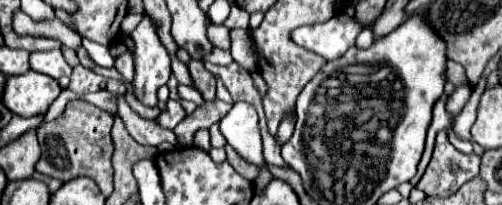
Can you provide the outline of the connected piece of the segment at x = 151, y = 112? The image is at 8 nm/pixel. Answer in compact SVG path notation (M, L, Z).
M129 81L125 84L126 86L126 93L125 93L125 99L128 102L129 106L134 110L139 116L141 116L144 119L156 119L159 114L160 110L157 106L148 107L144 106L140 101L136 100L134 93L132 92L132 82Z

